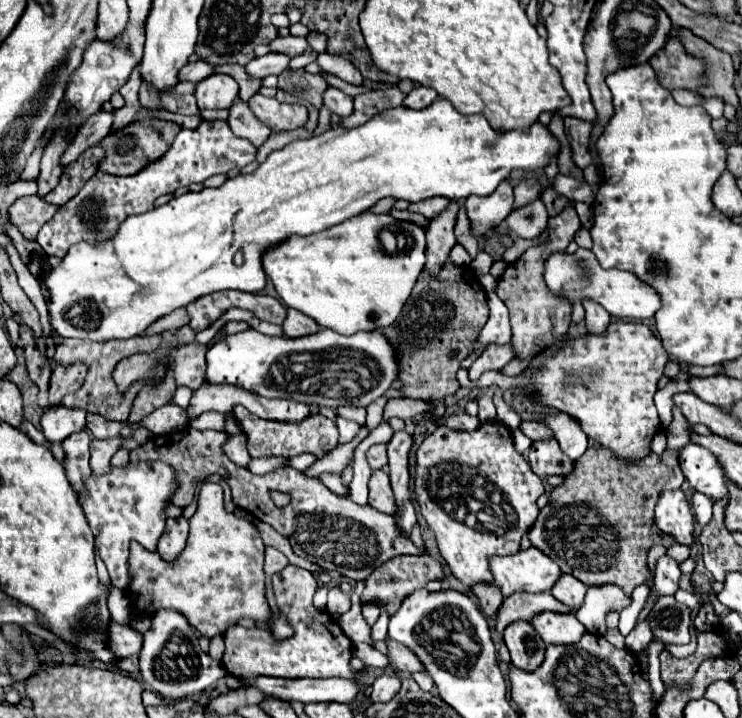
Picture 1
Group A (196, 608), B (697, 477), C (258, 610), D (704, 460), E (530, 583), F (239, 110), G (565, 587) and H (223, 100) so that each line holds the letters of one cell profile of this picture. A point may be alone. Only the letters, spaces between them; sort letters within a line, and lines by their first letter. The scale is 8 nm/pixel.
A C
B D
E
F
G
H

